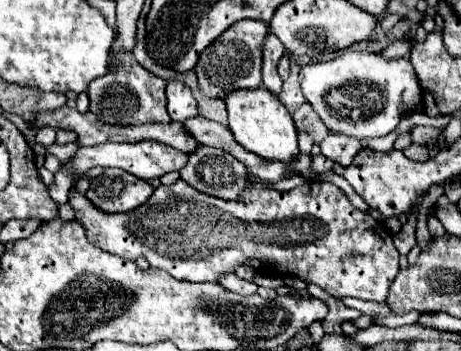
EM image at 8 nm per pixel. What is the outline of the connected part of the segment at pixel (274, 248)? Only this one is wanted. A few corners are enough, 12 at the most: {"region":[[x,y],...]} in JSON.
{"region":[[178,179],[90,243],[182,281],[240,265],[386,301],[390,231],[330,183],[240,201]]}

